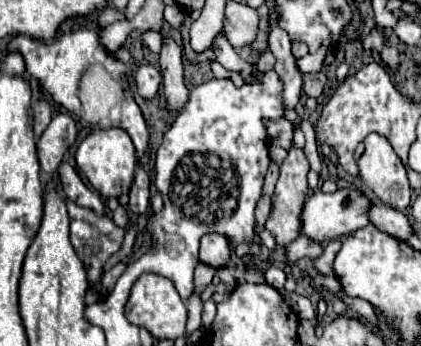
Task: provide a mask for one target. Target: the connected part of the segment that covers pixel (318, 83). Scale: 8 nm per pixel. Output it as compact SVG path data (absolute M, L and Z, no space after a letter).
M317 72L317 74L305 74L305 76L303 76L303 90L305 90L305 94L307 94L307 96L319 98L319 96L323 94L325 82L327 82L325 72Z

